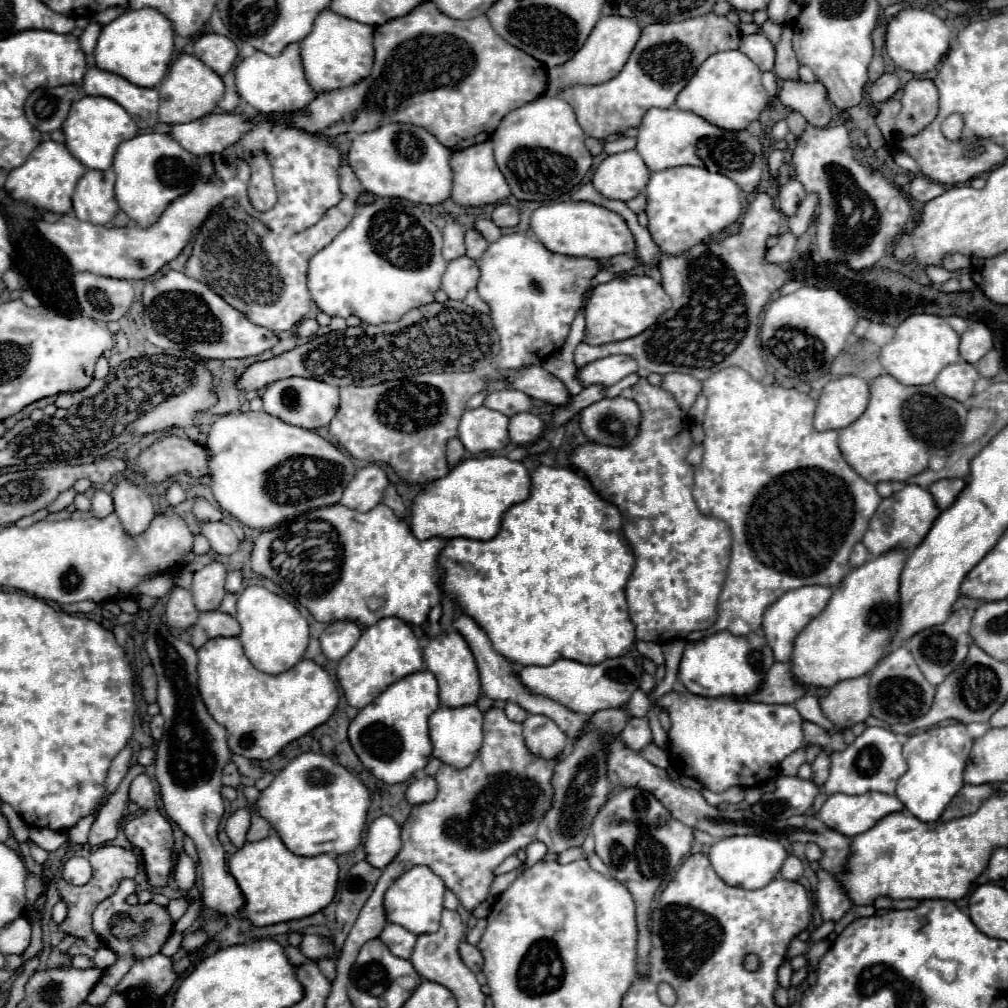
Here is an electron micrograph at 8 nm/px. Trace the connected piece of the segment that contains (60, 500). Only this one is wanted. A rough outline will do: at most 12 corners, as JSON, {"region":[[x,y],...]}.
{"region":[[73,489],[58,496],[50,512],[64,510],[76,496]]}

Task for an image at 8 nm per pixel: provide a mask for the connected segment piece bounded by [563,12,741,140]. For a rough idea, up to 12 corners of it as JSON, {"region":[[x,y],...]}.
{"region":[[713,12],[643,28],[613,80],[563,98],[591,138],[671,108],[739,28]]}

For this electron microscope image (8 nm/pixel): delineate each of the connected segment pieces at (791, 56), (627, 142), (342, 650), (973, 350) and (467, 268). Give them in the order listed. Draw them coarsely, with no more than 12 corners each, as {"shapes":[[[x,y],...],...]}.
{"shapes":[[[783,26],[777,42],[775,76],[799,78],[799,62],[791,48],[791,28]],[[627,136],[607,140],[603,152],[619,154],[635,148],[635,138]],[[333,622],[321,634],[321,650],[341,660],[357,642],[355,622]],[[969,322],[961,334],[961,358],[979,362],[993,348],[991,330]],[[461,256],[443,274],[441,290],[465,300],[479,280],[477,262]]]}

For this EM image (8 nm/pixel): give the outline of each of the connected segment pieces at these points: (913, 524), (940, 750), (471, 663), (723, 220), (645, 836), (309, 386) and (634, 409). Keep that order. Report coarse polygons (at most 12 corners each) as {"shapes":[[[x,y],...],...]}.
{"shapes":[[[905,484],[881,502],[863,544],[873,556],[913,550],[939,512]],[[963,724],[907,738],[897,798],[935,822],[963,786]],[[457,632],[423,650],[439,682],[441,706],[475,704],[481,682],[475,658]],[[697,166],[653,172],[649,232],[667,254],[739,220],[739,186]],[[651,792],[599,810],[595,854],[637,904],[639,974],[649,910],[693,844]],[[311,378],[269,384],[263,410],[301,428],[329,426],[339,390]],[[603,398],[581,412],[587,440],[623,448],[639,432],[629,398]]]}

